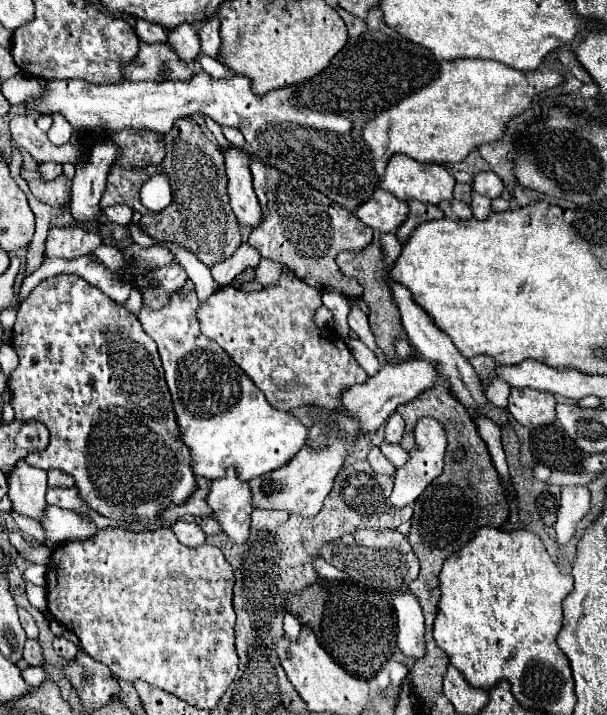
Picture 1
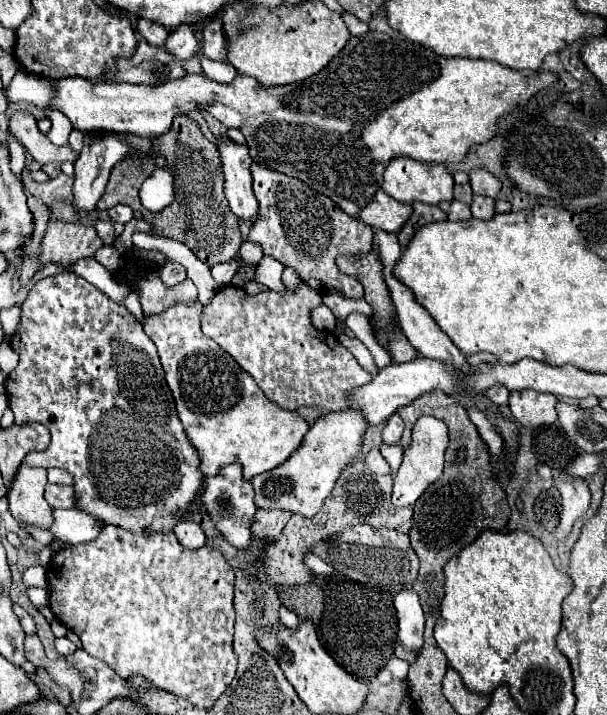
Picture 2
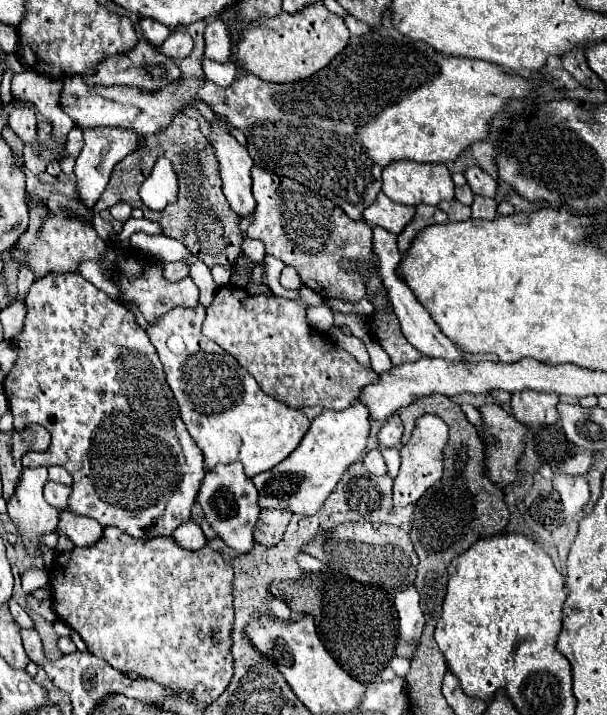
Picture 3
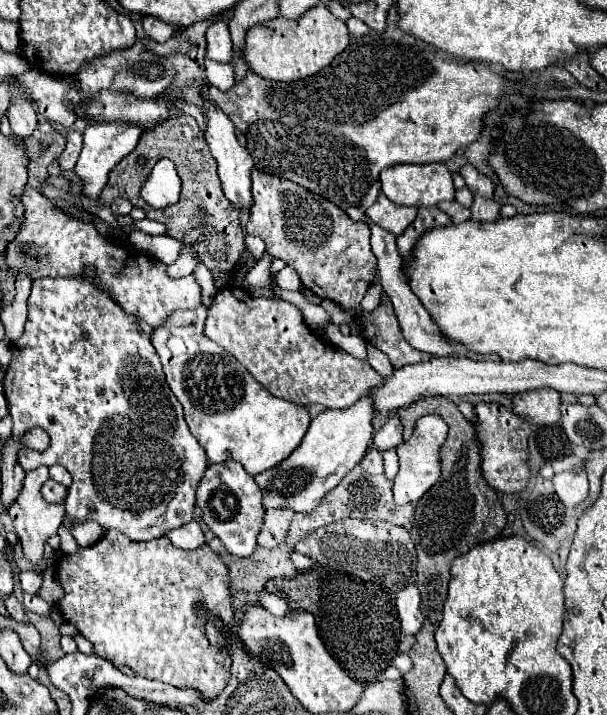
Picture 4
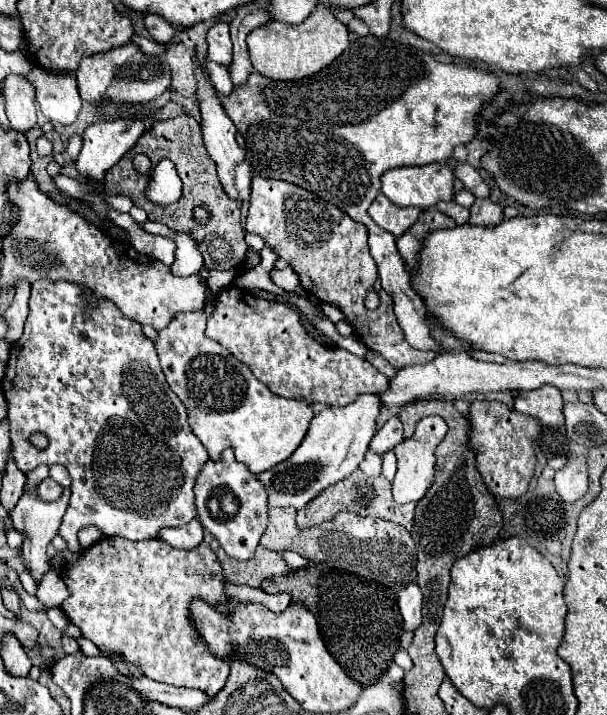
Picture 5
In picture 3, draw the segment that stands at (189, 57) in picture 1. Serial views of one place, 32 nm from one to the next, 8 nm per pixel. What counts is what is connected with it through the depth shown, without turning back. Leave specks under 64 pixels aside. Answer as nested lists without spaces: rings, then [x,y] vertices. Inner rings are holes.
[[[176,28],[176,30],[172,30],[172,34],[168,36],[168,40],[160,46],[160,50],[162,50],[166,56],[172,56],[172,58],[190,56],[192,48],[194,48],[194,40],[192,40],[192,36],[186,32],[186,28]]]

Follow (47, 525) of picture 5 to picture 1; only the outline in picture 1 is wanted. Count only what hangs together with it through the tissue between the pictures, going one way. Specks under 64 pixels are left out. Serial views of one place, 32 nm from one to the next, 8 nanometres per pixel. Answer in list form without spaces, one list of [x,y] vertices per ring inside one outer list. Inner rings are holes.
[[[18,460],[14,468],[8,472],[10,498],[14,502],[14,510],[22,516],[30,516],[34,520],[42,518],[46,508],[46,472],[34,466],[28,466],[24,460]]]

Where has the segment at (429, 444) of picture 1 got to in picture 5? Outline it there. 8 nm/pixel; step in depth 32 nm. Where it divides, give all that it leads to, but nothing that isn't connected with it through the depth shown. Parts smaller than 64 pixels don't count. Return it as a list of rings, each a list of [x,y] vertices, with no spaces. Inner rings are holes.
[[[426,416],[416,424],[416,432],[412,438],[404,440],[394,448],[394,454],[398,458],[398,472],[392,482],[392,492],[394,492],[394,502],[396,504],[408,504],[408,502],[418,502],[426,490],[434,484],[436,476],[436,446],[444,440],[448,432],[448,424],[440,416]]]

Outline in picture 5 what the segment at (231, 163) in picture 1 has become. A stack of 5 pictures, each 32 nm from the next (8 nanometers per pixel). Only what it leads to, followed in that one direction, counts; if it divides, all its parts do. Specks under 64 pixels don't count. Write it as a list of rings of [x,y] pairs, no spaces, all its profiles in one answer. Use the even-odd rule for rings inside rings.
[[[196,60],[196,64],[198,64],[196,80],[198,80],[198,102],[200,102],[200,114],[202,114],[202,136],[204,136],[204,144],[208,148],[208,154],[212,154],[212,160],[218,164],[218,178],[222,182],[224,192],[232,200],[248,202],[250,200],[252,164],[246,158],[246,150],[240,148],[238,142],[236,142],[236,126],[226,116],[224,108],[220,108],[220,100],[216,100],[212,82],[208,80],[208,76],[204,72],[200,72],[200,62],[198,60]]]

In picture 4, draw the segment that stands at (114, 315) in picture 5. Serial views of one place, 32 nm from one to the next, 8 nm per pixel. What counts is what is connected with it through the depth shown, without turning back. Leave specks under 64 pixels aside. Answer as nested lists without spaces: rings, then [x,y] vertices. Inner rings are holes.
[[[58,276],[58,278],[40,278],[40,280],[34,280],[30,296],[28,296],[28,320],[26,320],[24,334],[12,344],[12,348],[14,348],[14,358],[12,358],[10,370],[4,376],[4,394],[6,394],[8,408],[10,408],[10,414],[12,414],[12,420],[14,420],[12,434],[22,436],[24,432],[28,432],[36,426],[44,428],[50,434],[48,450],[34,452],[34,450],[24,448],[24,452],[20,452],[20,464],[22,464],[24,470],[34,470],[38,466],[62,464],[74,478],[72,486],[69,487],[65,503],[65,520],[58,529],[61,540],[60,551],[66,554],[74,554],[80,548],[72,534],[70,534],[72,522],[94,520],[104,530],[116,528],[116,530],[124,532],[126,536],[130,536],[132,540],[152,540],[152,538],[164,536],[166,530],[180,528],[182,524],[192,520],[192,510],[194,510],[194,504],[196,504],[196,488],[198,488],[200,476],[204,476],[204,470],[208,466],[206,456],[204,456],[204,450],[200,448],[200,444],[196,444],[196,438],[188,432],[180,402],[176,400],[176,396],[172,394],[172,390],[166,384],[160,358],[158,358],[150,338],[142,332],[142,328],[140,328],[140,324],[134,316],[126,314],[114,300],[110,300],[110,296],[106,292],[96,290],[94,284],[88,282],[88,280],[62,278],[62,276]]]

